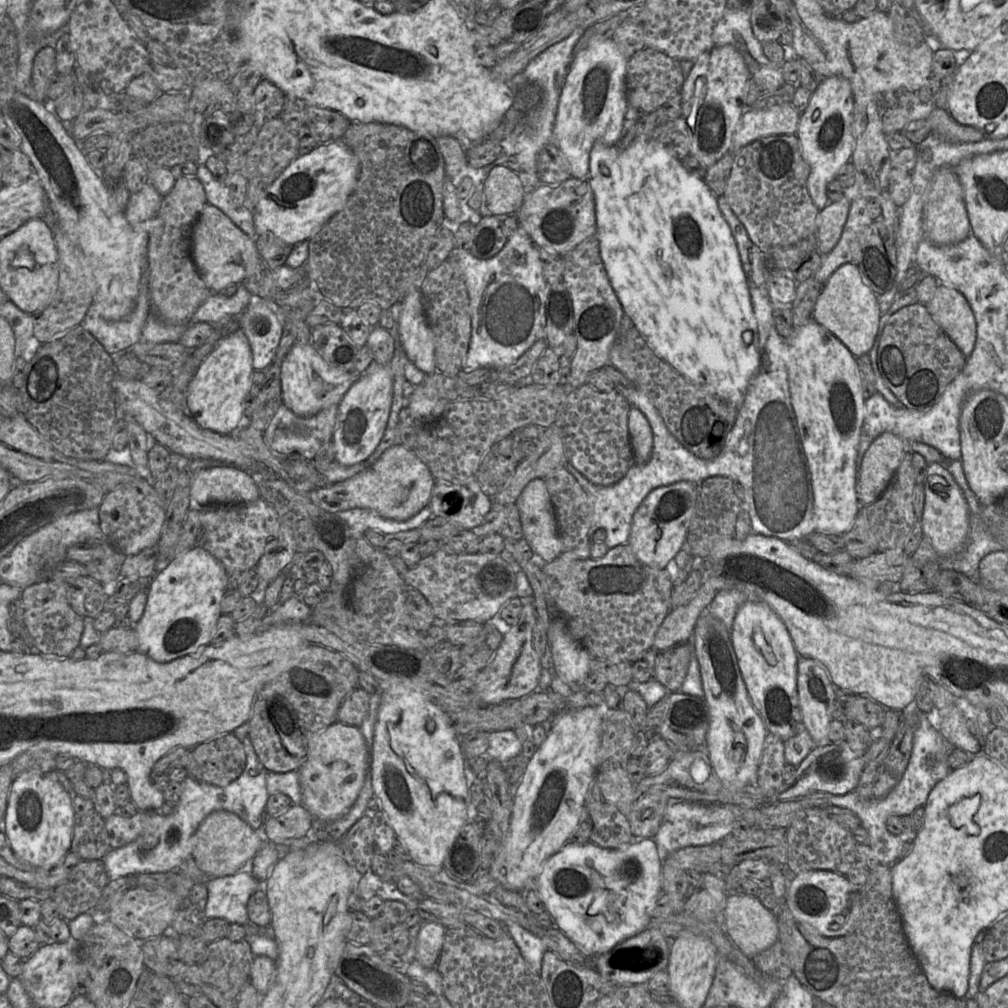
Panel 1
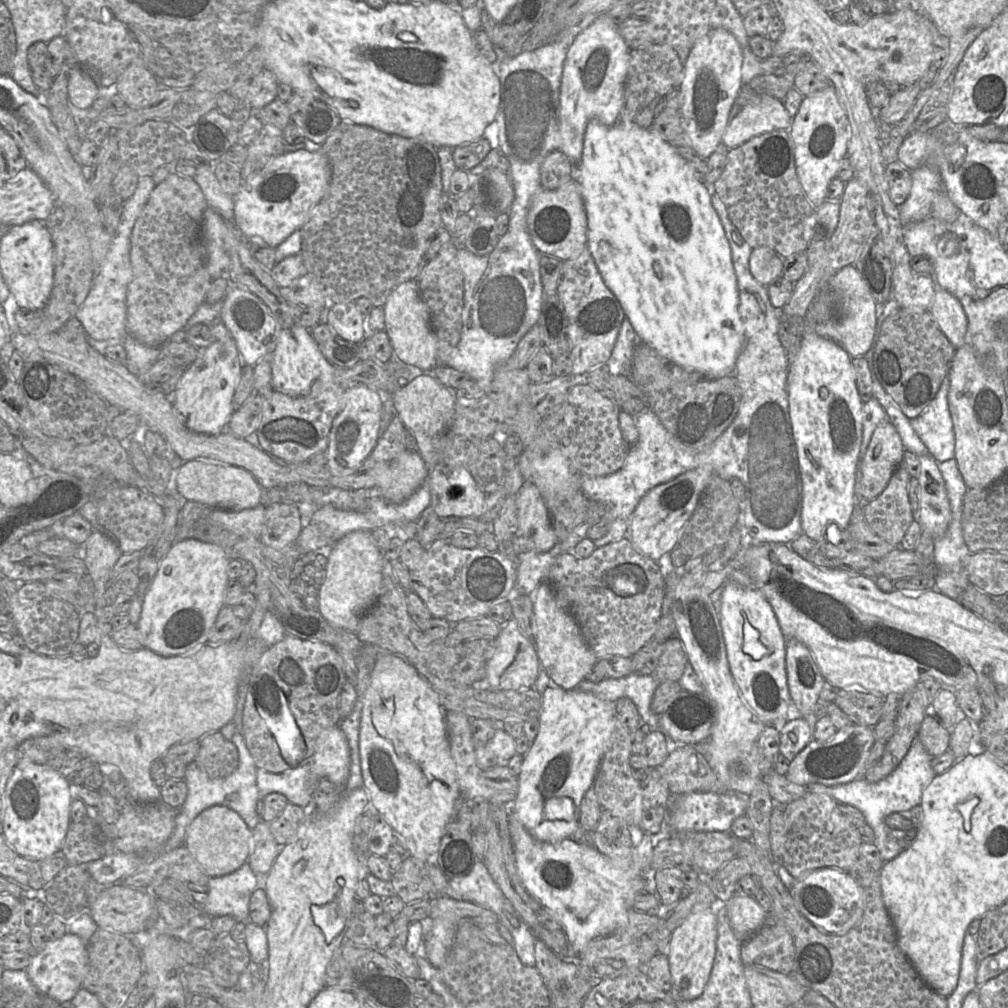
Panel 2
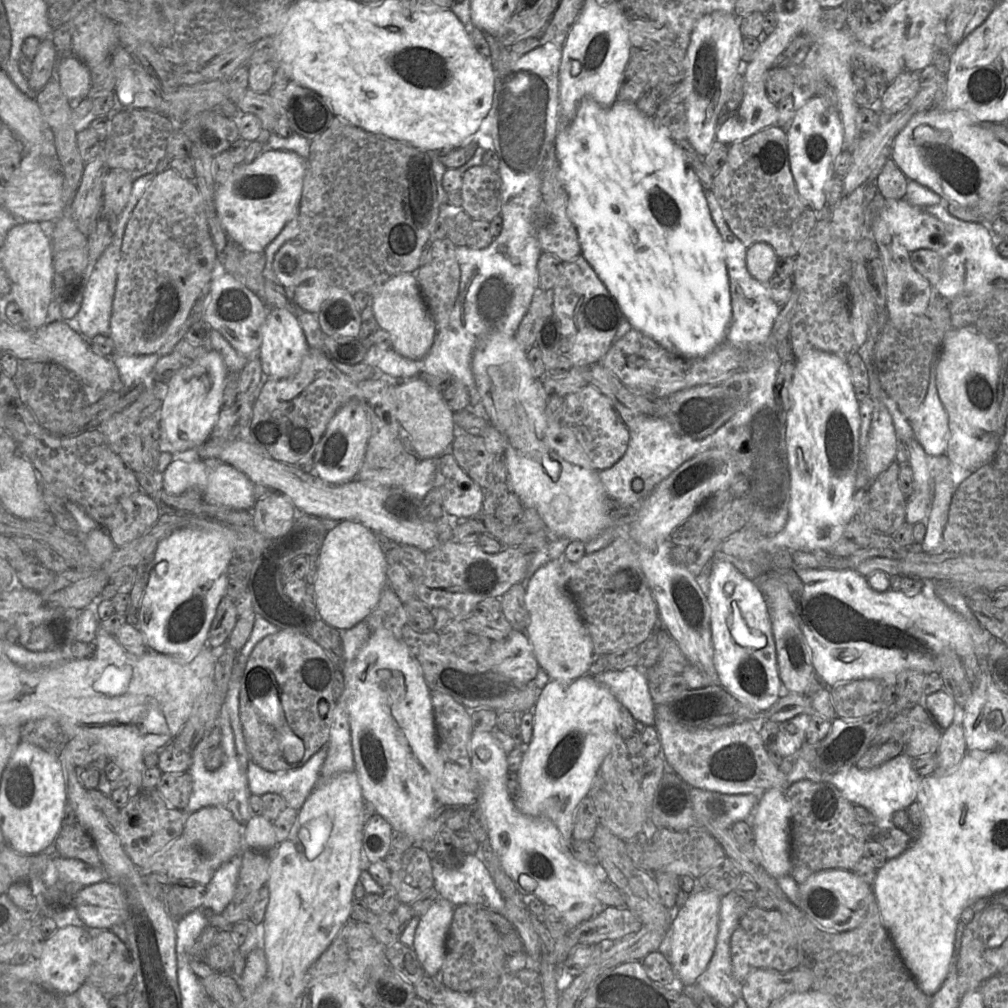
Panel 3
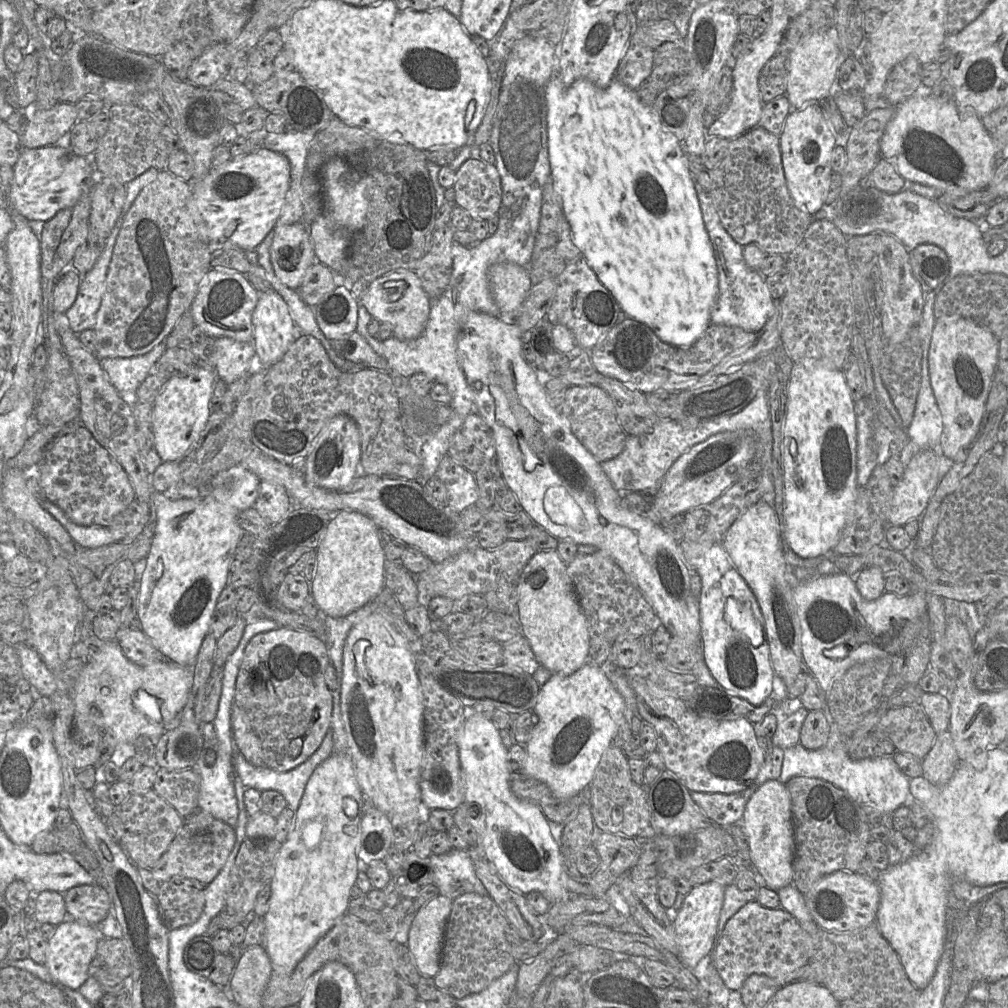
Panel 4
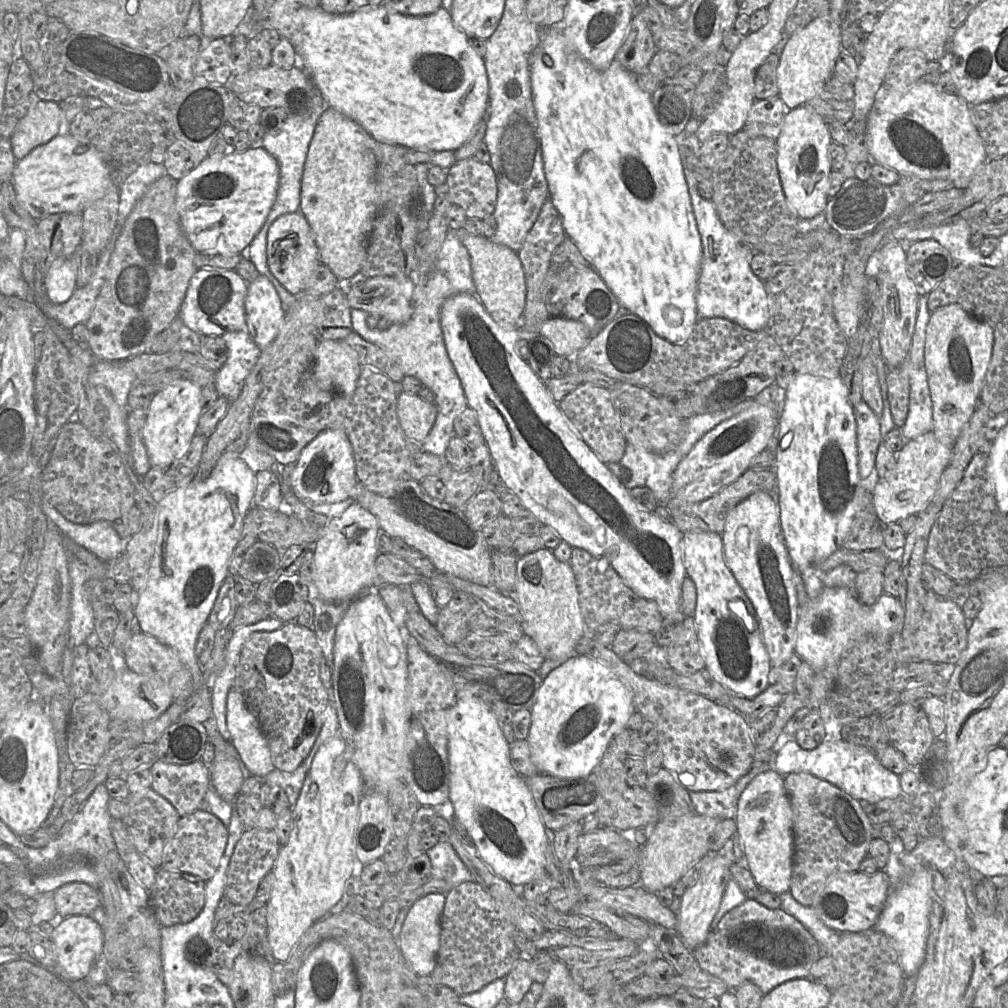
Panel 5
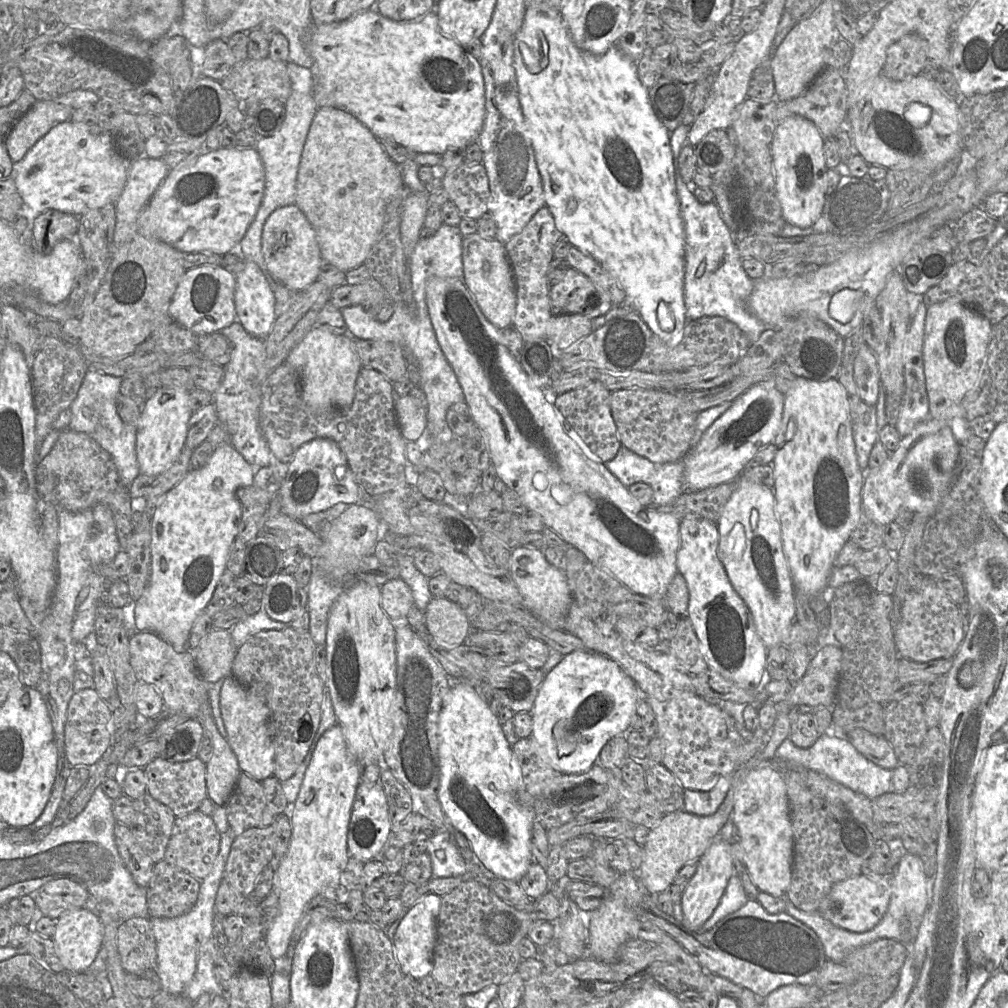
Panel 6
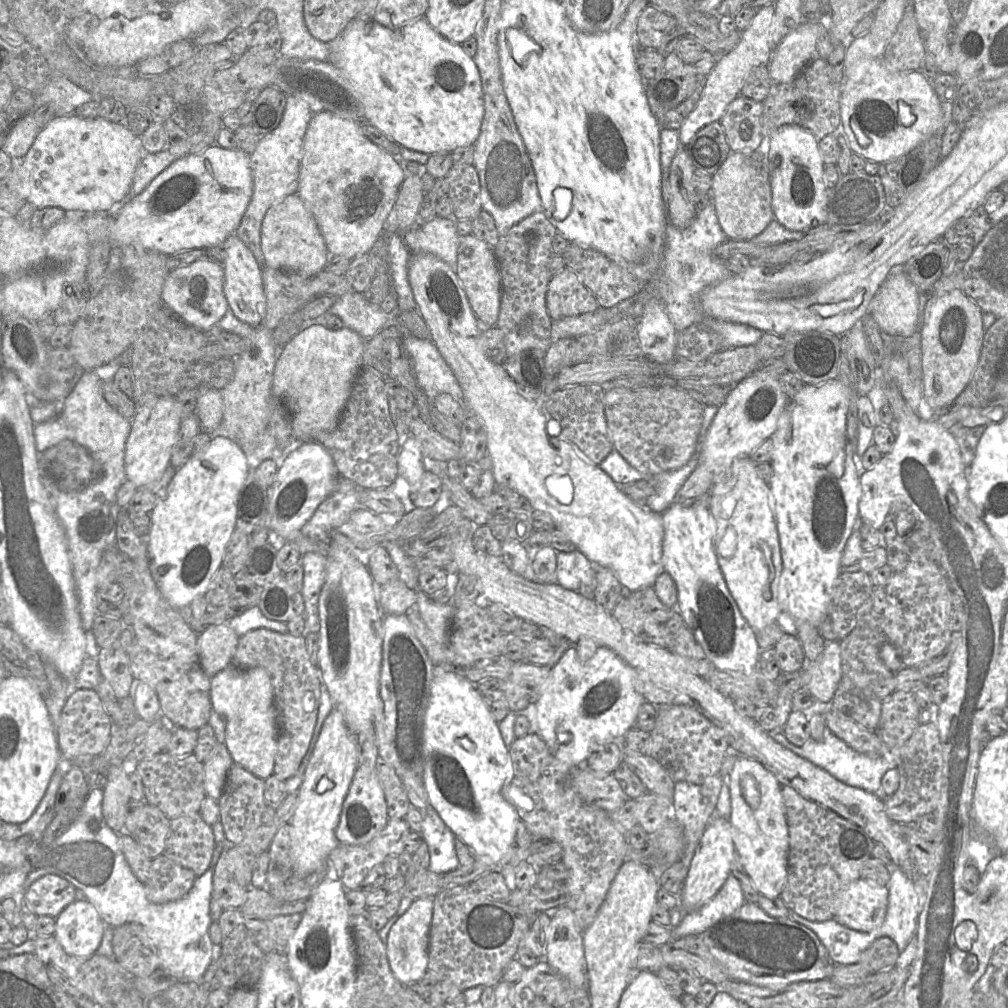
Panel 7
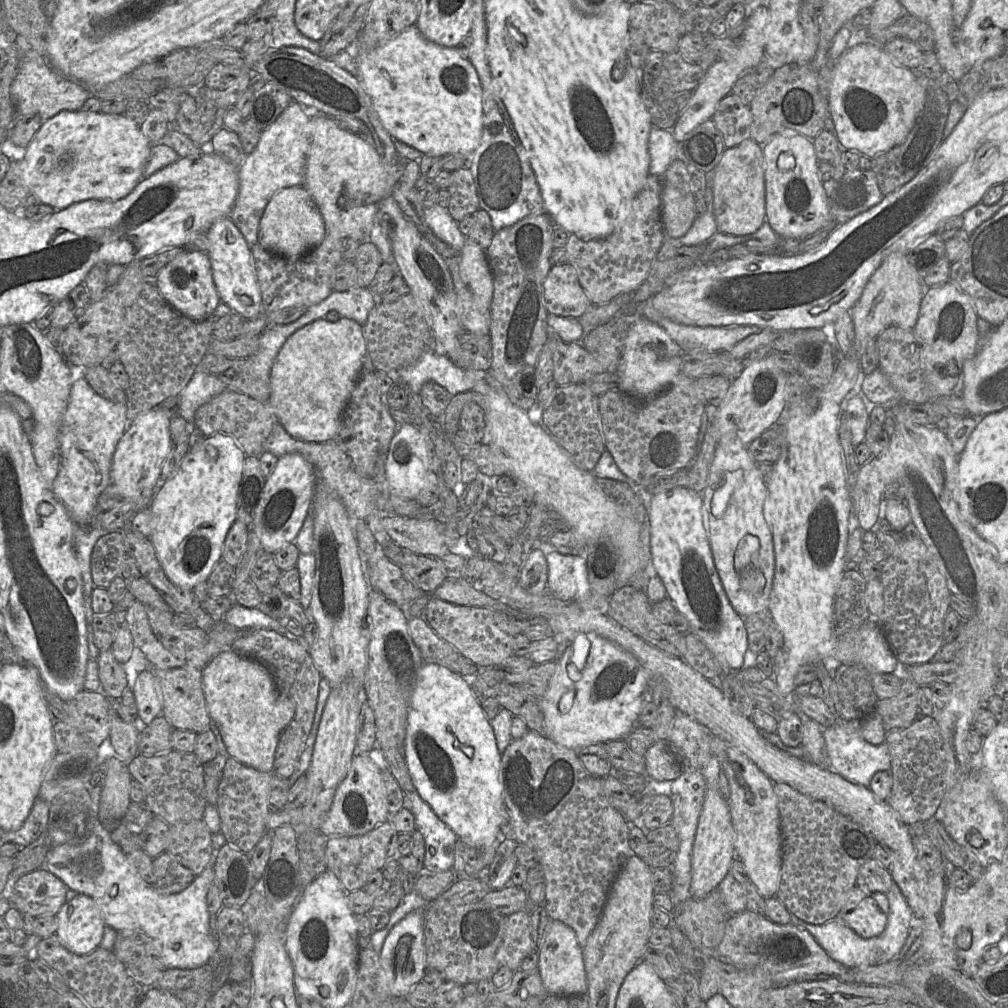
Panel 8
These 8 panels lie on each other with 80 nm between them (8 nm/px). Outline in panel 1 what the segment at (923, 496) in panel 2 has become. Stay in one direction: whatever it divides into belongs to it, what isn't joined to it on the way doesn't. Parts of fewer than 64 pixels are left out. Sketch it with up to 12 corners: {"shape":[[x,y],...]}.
{"shape":[[928,463],[922,529],[940,559],[958,554],[969,509],[946,464]]}

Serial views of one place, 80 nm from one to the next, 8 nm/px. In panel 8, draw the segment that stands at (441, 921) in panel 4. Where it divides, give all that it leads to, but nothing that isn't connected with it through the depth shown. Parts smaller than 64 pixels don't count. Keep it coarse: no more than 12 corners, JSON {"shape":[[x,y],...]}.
{"shape":[[424,910],[406,915],[379,952],[378,985],[396,997],[427,967]]}

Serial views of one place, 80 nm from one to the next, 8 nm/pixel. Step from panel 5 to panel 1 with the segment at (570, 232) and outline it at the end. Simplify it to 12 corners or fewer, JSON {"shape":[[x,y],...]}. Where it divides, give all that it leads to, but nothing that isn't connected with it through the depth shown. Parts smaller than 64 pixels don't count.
{"shape":[[652,139],[596,142],[600,256],[653,352],[739,409],[761,367],[730,226]]}

